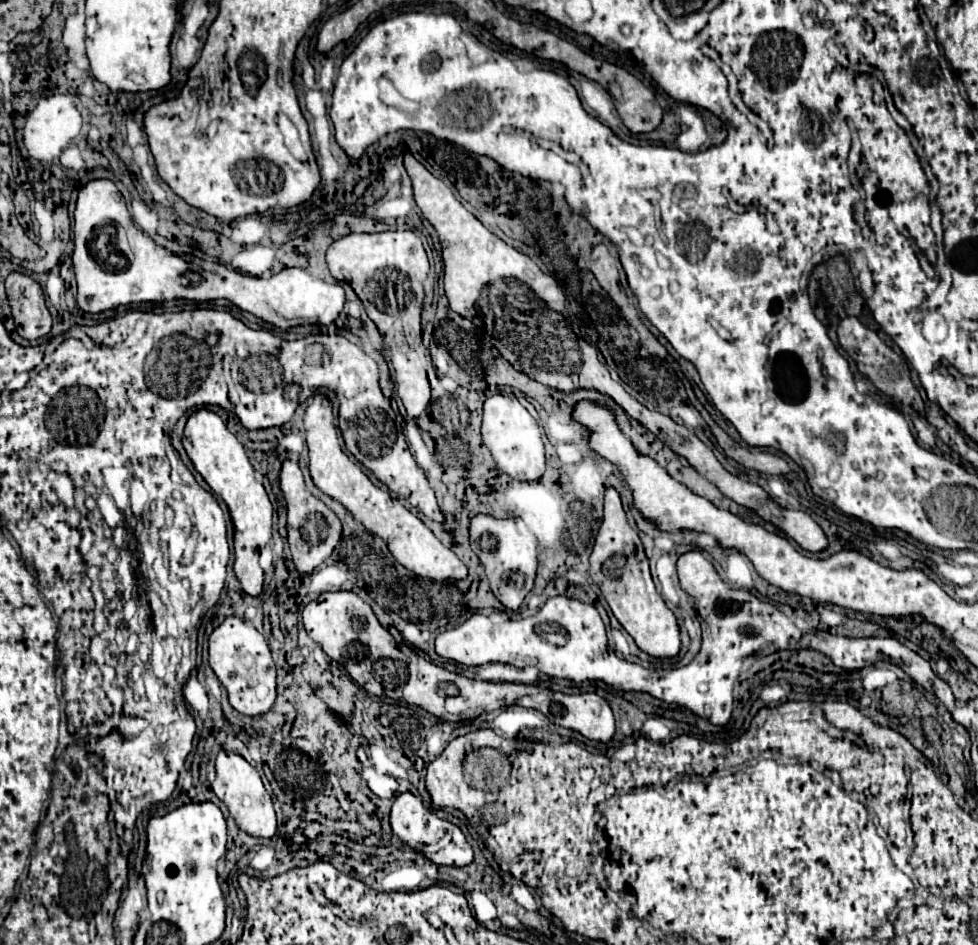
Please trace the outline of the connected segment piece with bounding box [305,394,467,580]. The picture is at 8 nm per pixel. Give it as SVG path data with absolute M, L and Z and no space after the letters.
M315 394L309 400L305 410L305 432L309 446L309 472L315 486L327 496L341 502L369 532L381 536L399 564L417 576L431 580L461 580L467 576L467 566L455 556L453 550L445 548L413 512L409 512L401 502L393 500L389 492L377 488L361 470L361 466L347 458L339 446L337 430L333 424L333 406L325 394Z

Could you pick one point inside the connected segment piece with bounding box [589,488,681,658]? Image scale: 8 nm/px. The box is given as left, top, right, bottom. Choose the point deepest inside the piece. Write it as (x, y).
(617, 561)

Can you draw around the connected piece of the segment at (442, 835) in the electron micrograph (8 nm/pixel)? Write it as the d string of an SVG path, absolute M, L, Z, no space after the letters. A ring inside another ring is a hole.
M403 792L401 796L395 798L393 808L391 808L391 828L405 844L409 844L417 852L423 852L425 858L429 858L435 864L467 866L467 864L473 862L473 848L469 846L469 842L467 842L465 834L461 832L461 828L455 826L449 820L443 820L443 818L435 816L411 792Z

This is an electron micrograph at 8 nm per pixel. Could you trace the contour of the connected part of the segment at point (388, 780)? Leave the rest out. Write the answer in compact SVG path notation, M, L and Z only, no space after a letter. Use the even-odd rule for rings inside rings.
M363 768L361 772L363 780L367 782L367 786L379 796L379 798L393 798L397 792L397 780L387 776L387 774L379 774L375 768Z

